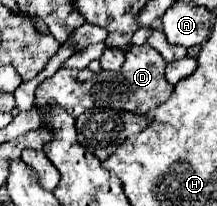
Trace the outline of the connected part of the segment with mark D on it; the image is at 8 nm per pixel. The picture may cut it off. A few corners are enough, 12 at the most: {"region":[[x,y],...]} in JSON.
{"region":[[145,42],[119,72],[57,70],[39,84],[43,114],[93,106],[145,114],[173,92]]}

